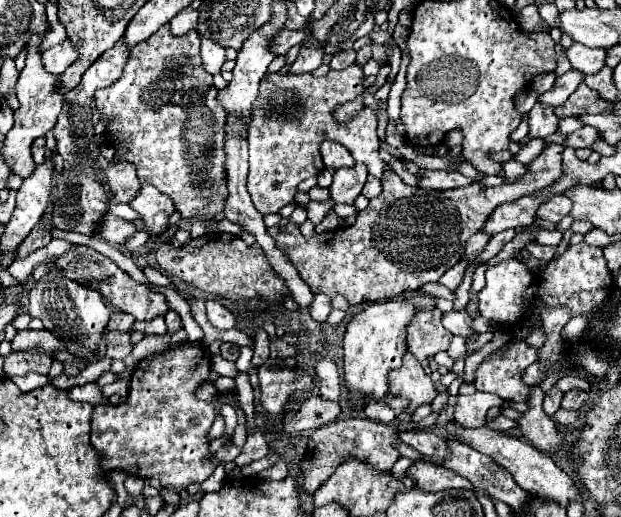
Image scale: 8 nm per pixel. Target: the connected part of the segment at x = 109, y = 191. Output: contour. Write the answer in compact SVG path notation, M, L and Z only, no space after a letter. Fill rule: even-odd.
M124 38L118 40L104 56L98 56L98 60L84 72L82 82L72 88L64 96L64 106L58 116L58 122L54 126L54 136L58 140L58 152L64 158L64 170L60 176L54 176L52 180L52 222L60 230L74 230L80 234L94 234L94 224L98 222L100 214L106 212L106 202L128 202L138 186L140 180L136 176L136 168L128 162L104 160L100 154L100 148L94 142L94 124L92 124L92 98L98 90L110 86L114 80L120 78L122 68L130 60L130 48L124 44Z

